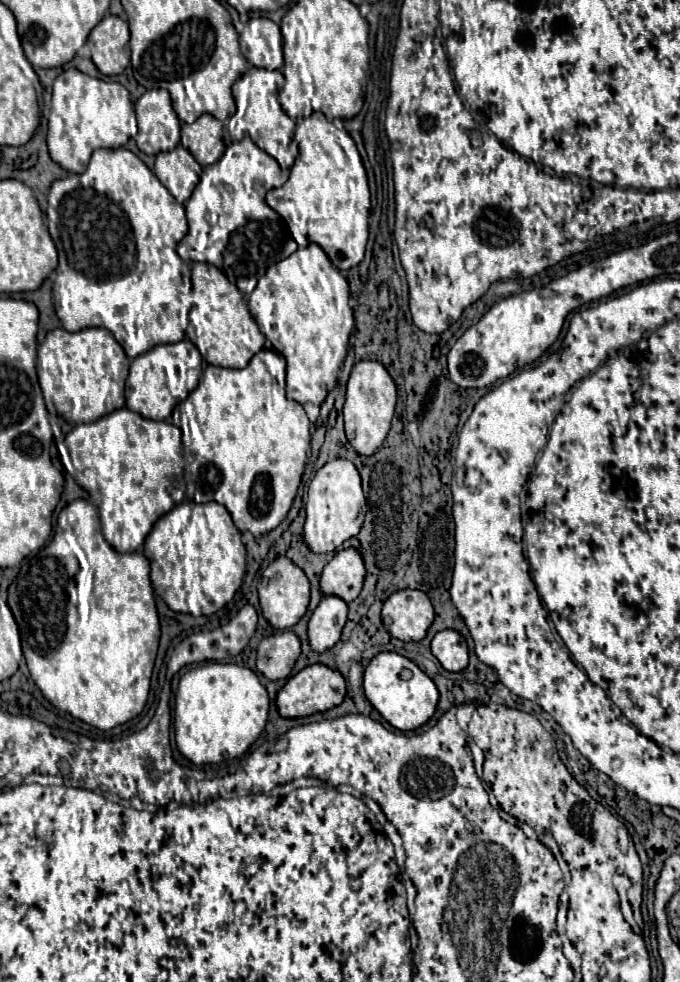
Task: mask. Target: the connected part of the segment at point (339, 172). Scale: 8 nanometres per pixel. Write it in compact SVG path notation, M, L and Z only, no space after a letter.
M313 112L309 118L297 124L295 138L299 144L299 158L291 168L289 180L283 186L267 192L267 204L287 222L287 228L299 246L315 242L325 250L325 254L337 270L349 270L363 260L369 234L367 228L371 202L367 176L363 172L363 160L355 148L353 138L345 130L337 130L321 112Z

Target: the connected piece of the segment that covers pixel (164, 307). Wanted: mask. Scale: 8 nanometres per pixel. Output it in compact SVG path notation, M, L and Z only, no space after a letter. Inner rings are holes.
M125 148L95 150L83 174L69 174L63 180L55 180L49 190L47 224L59 252L53 302L65 330L79 332L91 326L107 328L133 360L157 344L181 342L190 319L195 332L193 337L196 337L195 346L205 360L201 318L197 308L193 305L191 308L190 301L193 266L190 269L175 252L179 240L187 234L185 208L133 152Z

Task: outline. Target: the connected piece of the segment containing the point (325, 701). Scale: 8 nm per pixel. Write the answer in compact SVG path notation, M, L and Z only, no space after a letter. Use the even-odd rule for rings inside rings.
M313 664L287 680L287 684L277 694L277 710L283 718L301 718L315 712L325 712L339 706L345 698L345 692L345 678L339 670L333 670L325 664Z

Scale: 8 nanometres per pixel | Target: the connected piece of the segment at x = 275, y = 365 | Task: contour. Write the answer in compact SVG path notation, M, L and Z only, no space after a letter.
M271 349L259 351L241 370L208 365L199 380L199 386L189 394L189 400L193 402L197 412L197 419L194 411L180 407L179 403L172 413L172 421L169 422L177 426L182 433L185 476L189 478L186 484L195 484L193 500L215 500L223 504L229 510L235 526L241 532L249 530L253 536L263 536L271 532L287 516L307 462L307 450L311 440L309 418L299 402L287 400L285 378L285 358Z

